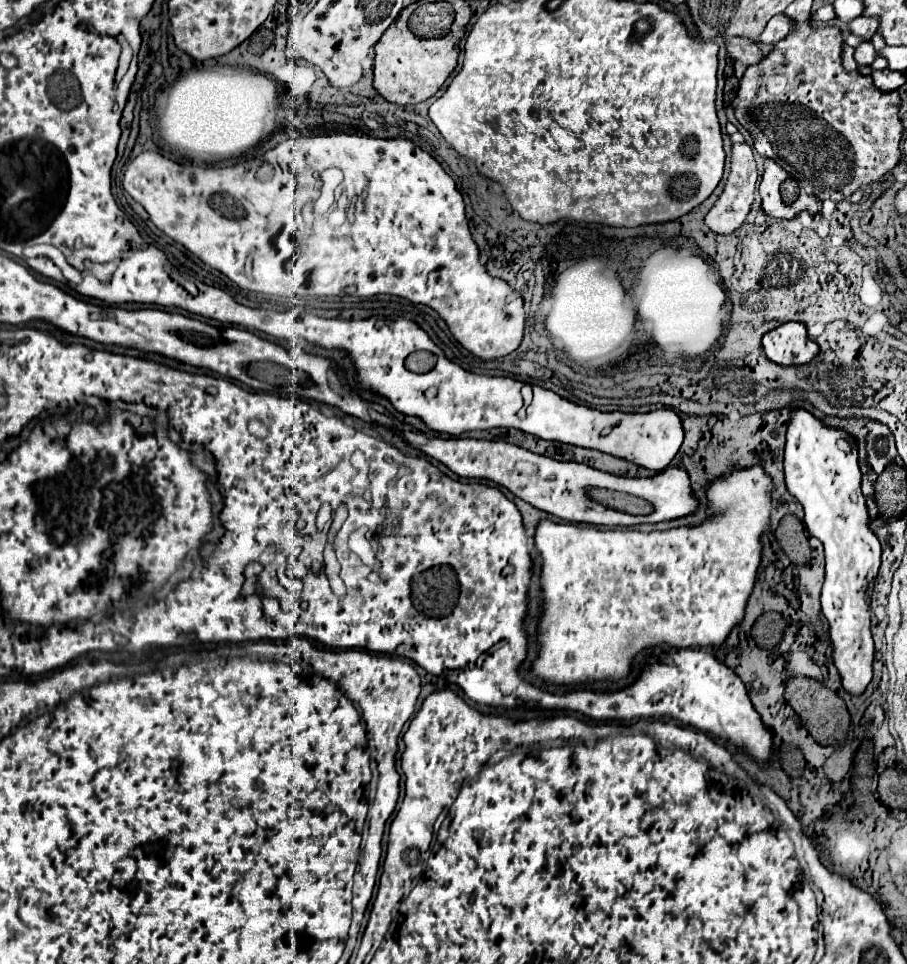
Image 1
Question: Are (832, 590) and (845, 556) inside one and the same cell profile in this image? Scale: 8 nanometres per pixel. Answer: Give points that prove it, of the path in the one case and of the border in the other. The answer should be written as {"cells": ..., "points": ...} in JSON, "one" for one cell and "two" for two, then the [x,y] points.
{"cells":"one","points":[[837,586]]}

